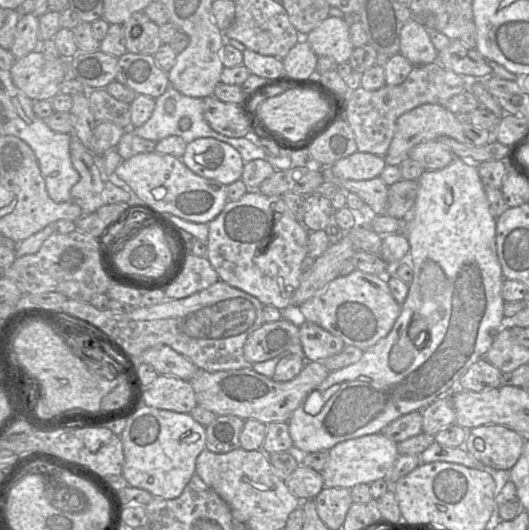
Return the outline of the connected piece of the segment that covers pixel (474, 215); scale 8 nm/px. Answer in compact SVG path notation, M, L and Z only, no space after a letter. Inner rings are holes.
M454 159L449 165L439 170L426 170L418 179L418 190L415 204L407 218L406 238L410 245L408 261L413 270L413 279L409 284L408 294L401 304L400 314L396 319L390 332L375 345L363 352L360 360L344 368L332 371L327 378L313 390L311 390L294 410L288 420L289 433L293 441L294 450L300 454L307 454L317 451L328 451L336 444L355 439L369 434L381 432L387 425L399 417L413 411L422 411L428 405L444 395L450 395L457 388L460 377L479 359L485 358L496 334L505 325L504 299L502 297L502 283L504 276L498 260L496 251L496 218L490 213L489 202L484 191L484 185L477 171L477 164L461 159ZM450 190L453 196L452 203L447 205L444 195ZM414 314L419 314L428 325L428 340L424 338L424 346L418 347L419 351L412 363L403 371L396 373L389 367L389 353L392 346L398 341L401 335L407 334L408 326Z

